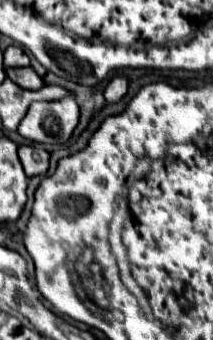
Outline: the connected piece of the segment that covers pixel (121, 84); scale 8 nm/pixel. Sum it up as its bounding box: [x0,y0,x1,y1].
[105,76,127,102]

